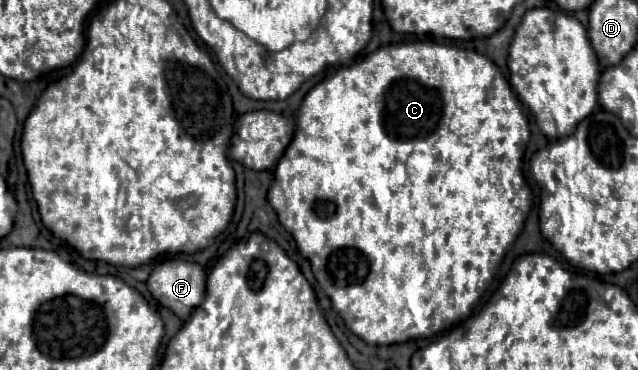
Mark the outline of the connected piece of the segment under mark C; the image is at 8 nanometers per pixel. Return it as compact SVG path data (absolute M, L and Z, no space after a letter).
M435 42L389 44L379 48L375 54L371 52L358 59L351 66L335 69L323 82L319 82L301 102L294 135L293 142L274 169L267 200L275 208L281 226L293 234L299 252L311 262L313 276L329 296L333 308L345 320L345 326L367 344L387 346L409 342L413 338L431 338L443 334L451 324L465 320L491 284L497 264L521 232L531 208L531 190L521 172L523 150L529 142L529 124L523 116L521 103L499 68L476 51L453 45Z

